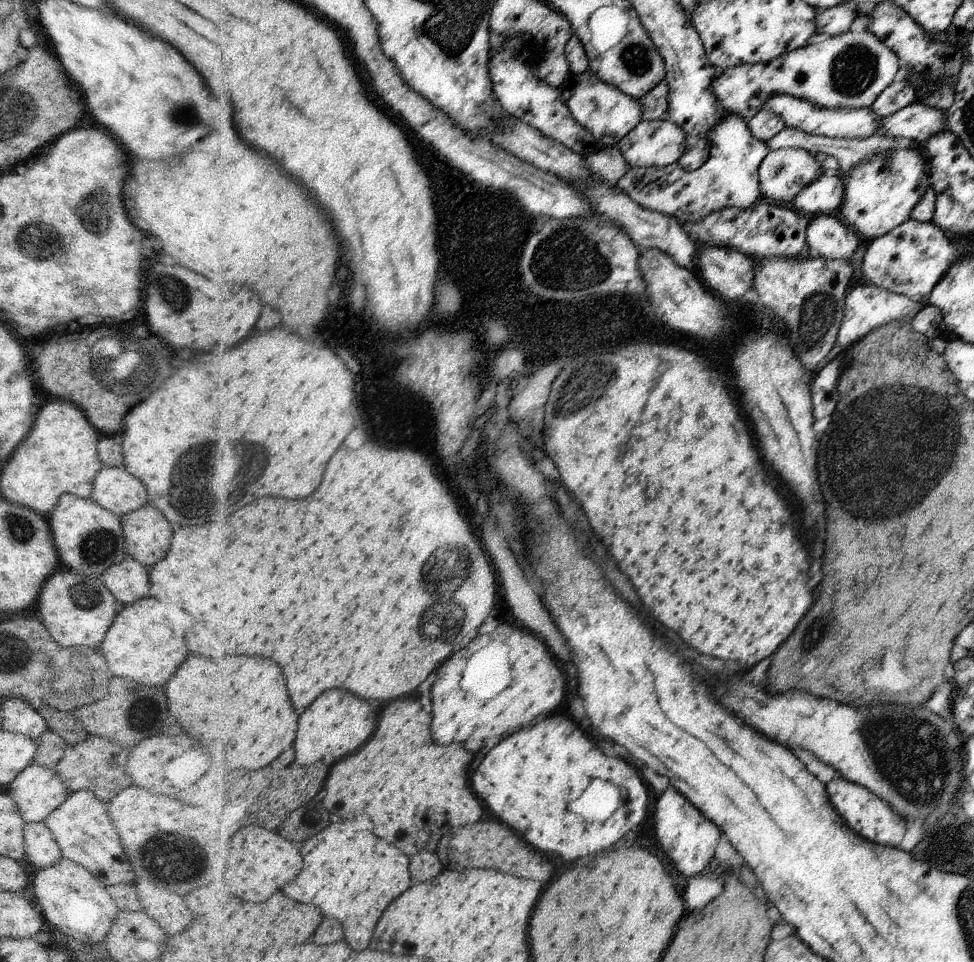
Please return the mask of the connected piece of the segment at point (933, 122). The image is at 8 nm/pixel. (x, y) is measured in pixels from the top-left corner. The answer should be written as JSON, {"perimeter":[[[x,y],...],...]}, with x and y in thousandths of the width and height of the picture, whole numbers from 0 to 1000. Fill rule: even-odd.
{"perimeter":[[[941,104],[914,121],[903,122],[908,140],[946,151],[955,141],[969,136],[969,127],[970,116],[949,110]]]}

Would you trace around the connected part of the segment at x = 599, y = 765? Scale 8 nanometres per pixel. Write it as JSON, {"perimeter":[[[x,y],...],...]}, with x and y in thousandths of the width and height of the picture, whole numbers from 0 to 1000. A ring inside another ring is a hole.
{"perimeter":[[[563,744],[550,753],[538,755],[522,765],[522,769],[517,767],[511,771],[487,798],[485,819],[501,837],[501,842],[505,842],[509,852],[530,863],[552,886],[575,890],[579,896],[628,881],[643,865],[663,850],[667,830],[665,819],[647,794],[620,786],[587,748],[577,744]]]}

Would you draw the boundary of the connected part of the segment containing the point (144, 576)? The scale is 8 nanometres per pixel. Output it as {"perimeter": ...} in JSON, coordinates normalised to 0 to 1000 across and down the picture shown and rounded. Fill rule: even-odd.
{"perimeter":[[[129,578],[126,583],[114,588],[102,600],[109,611],[127,629],[148,622],[154,613],[154,590],[140,581]]]}

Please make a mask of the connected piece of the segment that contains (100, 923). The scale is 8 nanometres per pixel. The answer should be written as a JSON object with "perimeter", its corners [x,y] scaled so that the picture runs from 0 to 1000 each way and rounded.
{"perimeter":[[[68,891],[49,902],[39,904],[33,921],[45,957],[88,981],[105,981],[123,947],[108,920],[86,900]]]}

